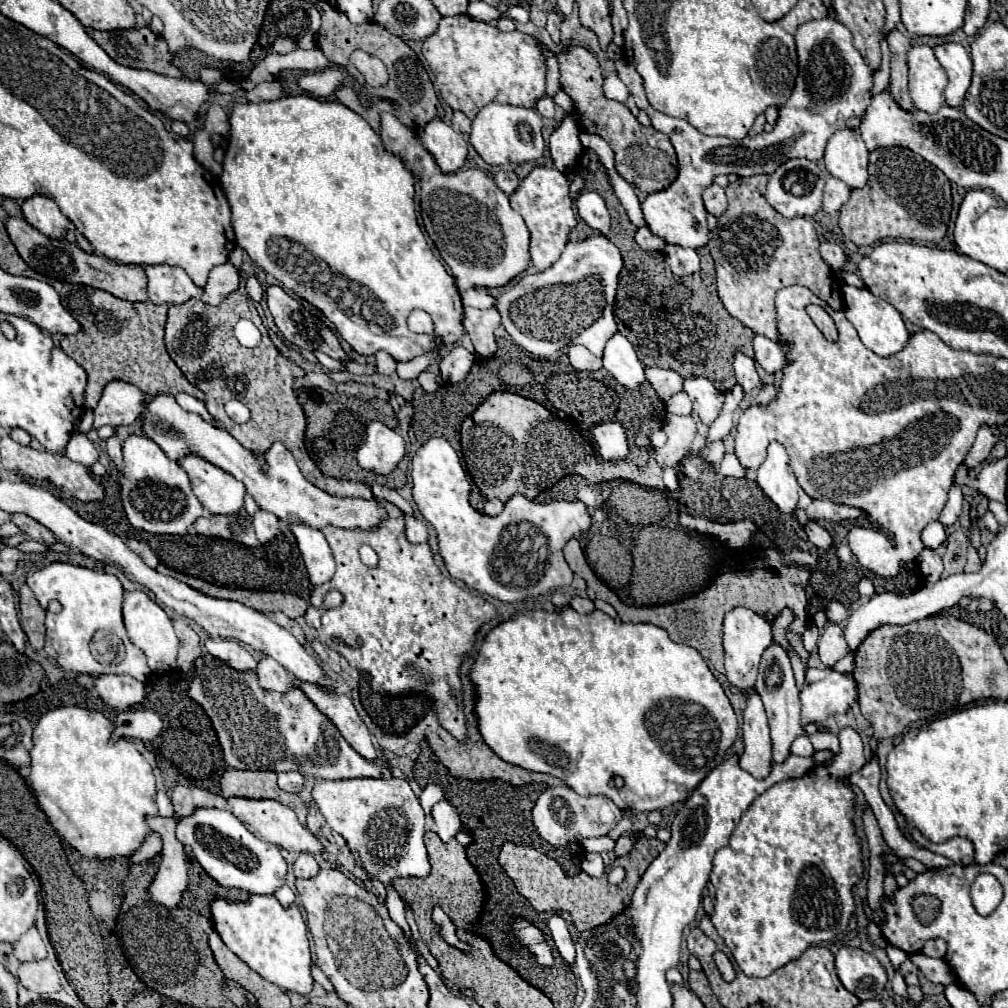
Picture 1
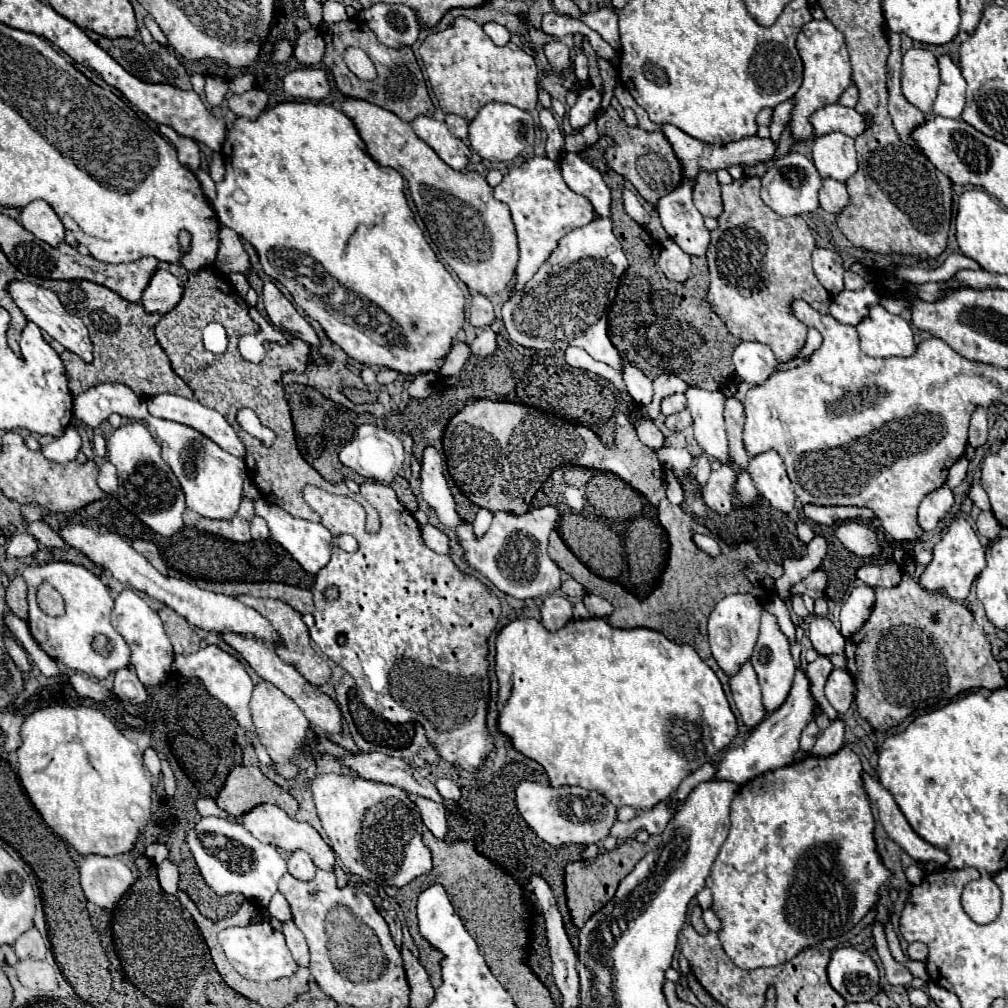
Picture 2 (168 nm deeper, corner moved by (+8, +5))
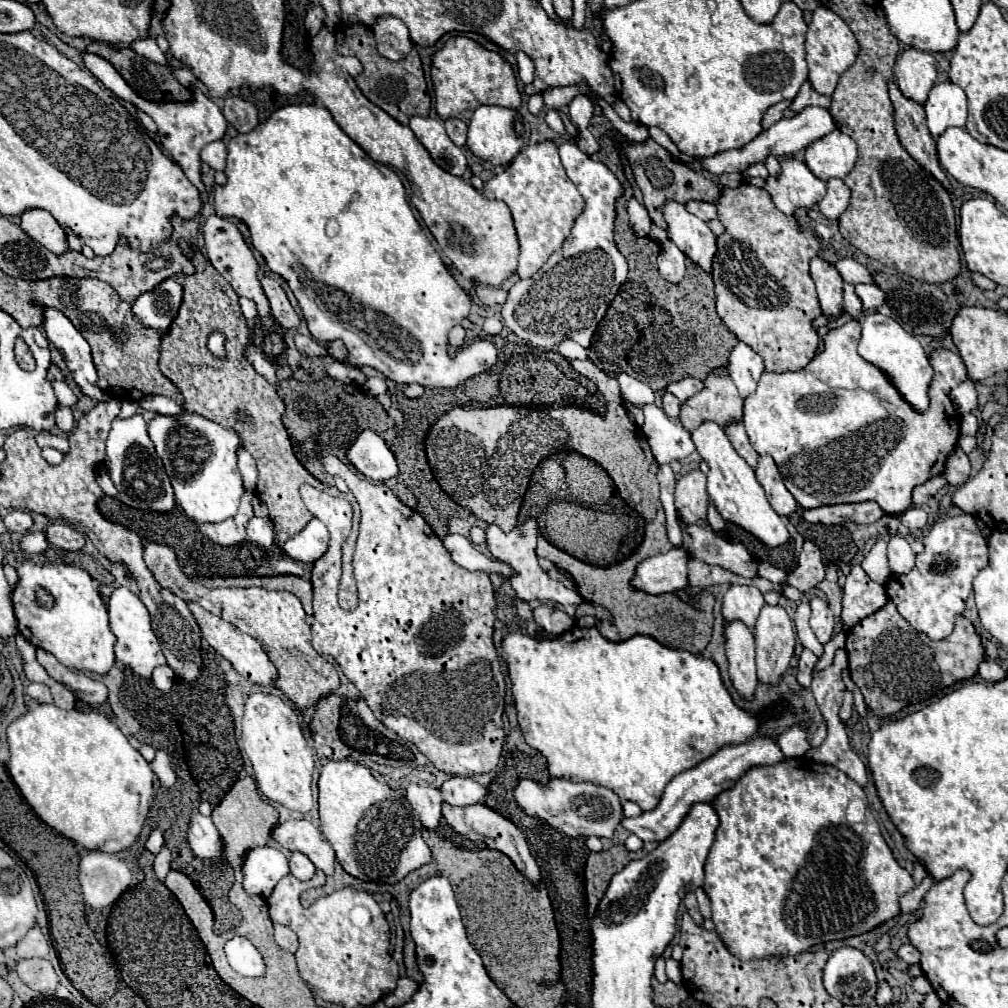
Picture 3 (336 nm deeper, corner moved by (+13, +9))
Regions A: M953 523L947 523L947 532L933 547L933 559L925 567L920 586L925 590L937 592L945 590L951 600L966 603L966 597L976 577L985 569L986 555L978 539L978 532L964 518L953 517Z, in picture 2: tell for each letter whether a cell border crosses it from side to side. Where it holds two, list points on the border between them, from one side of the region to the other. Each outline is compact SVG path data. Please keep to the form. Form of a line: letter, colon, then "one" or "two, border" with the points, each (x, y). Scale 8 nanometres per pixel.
A: one

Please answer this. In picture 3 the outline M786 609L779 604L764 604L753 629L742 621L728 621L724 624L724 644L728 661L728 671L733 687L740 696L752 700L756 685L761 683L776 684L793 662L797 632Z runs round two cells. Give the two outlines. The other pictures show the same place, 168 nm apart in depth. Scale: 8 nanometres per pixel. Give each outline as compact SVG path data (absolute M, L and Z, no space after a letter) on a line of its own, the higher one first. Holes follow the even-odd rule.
M764 604L760 614L758 614L758 620L752 629L755 637L757 676L763 684L776 684L780 682L783 673L794 659L797 632L793 620L790 619L786 612L786 609L783 609L779 604Z
M734 620L725 622L723 634L733 687L740 696L752 700L756 685L759 683L753 630L744 622Z

